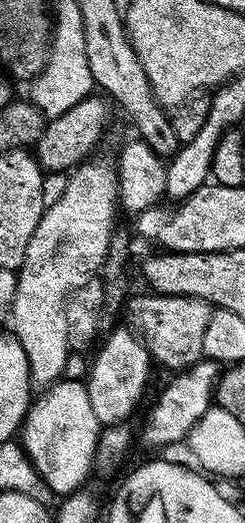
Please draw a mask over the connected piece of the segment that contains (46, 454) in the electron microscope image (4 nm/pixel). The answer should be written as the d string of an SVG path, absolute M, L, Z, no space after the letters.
M62 378L49 385L39 399L33 399L23 420L20 430L20 443L39 476L47 482L52 492L58 496L65 496L77 491L93 471L96 459L97 442L100 440L102 425L91 409L87 385L80 379L68 380Z

